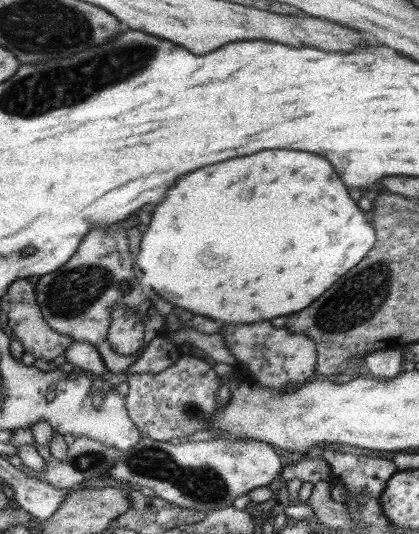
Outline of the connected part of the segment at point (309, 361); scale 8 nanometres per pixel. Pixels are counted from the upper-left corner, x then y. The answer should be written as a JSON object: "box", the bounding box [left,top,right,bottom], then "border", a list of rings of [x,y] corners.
{"box":[218,321,316,395],"border":[[[260,321],[246,324],[224,324],[218,335],[224,336],[224,343],[228,351],[236,359],[236,368],[248,370],[249,378],[265,386],[266,389],[274,389],[280,395],[290,391],[293,383],[306,383],[307,379],[314,376],[316,370],[316,345],[310,337],[304,334],[294,334],[272,327],[270,321]]]}

